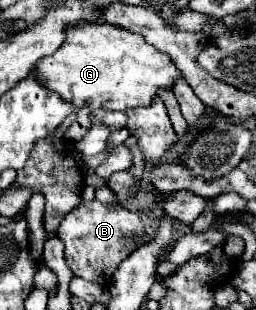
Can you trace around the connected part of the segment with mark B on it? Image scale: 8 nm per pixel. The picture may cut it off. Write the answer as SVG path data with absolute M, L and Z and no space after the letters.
M96 199L80 203L58 227L58 237L66 245L66 265L72 269L72 273L104 287L112 283L112 275L118 265L138 247L138 243L132 245L132 239L138 235L144 235L144 223L140 215L122 209L122 205L104 205Z

